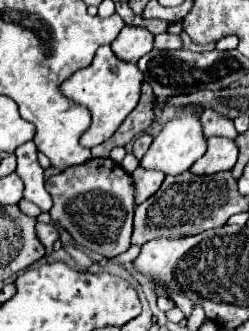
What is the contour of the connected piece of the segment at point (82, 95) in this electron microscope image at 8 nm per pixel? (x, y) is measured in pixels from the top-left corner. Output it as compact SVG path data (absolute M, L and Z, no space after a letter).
M99 47L89 67L77 69L67 81L61 83L61 93L67 99L71 99L73 103L85 105L91 113L91 125L81 135L83 147L91 149L91 147L103 143L105 139L109 139L117 131L121 121L135 109L135 105L139 101L141 81L143 81L143 75L137 69L137 65L117 59L113 55L111 47Z

